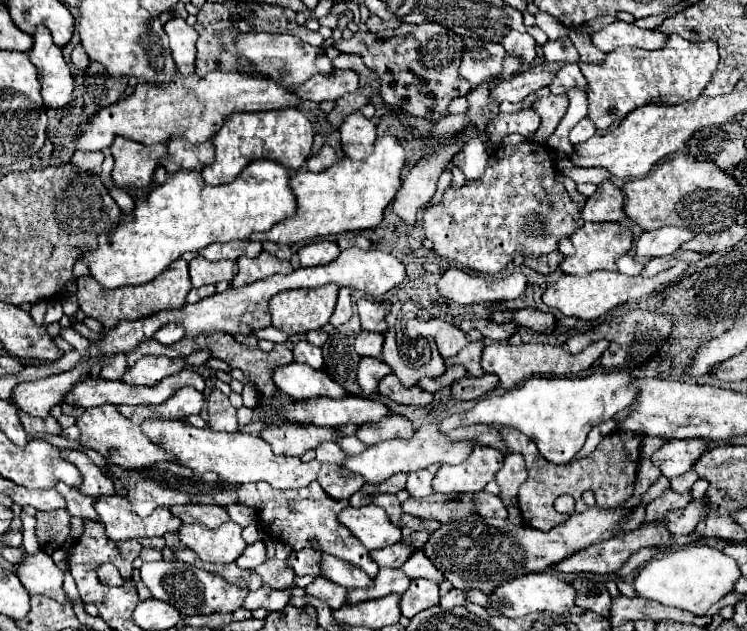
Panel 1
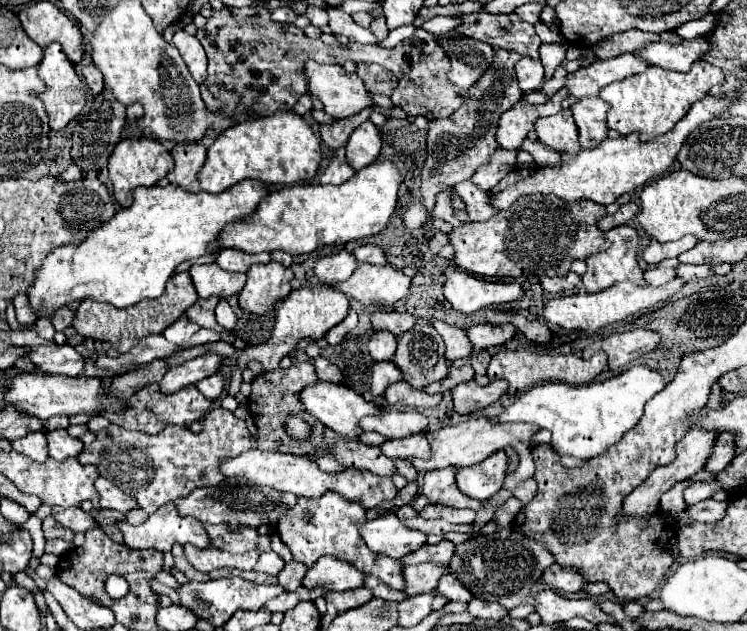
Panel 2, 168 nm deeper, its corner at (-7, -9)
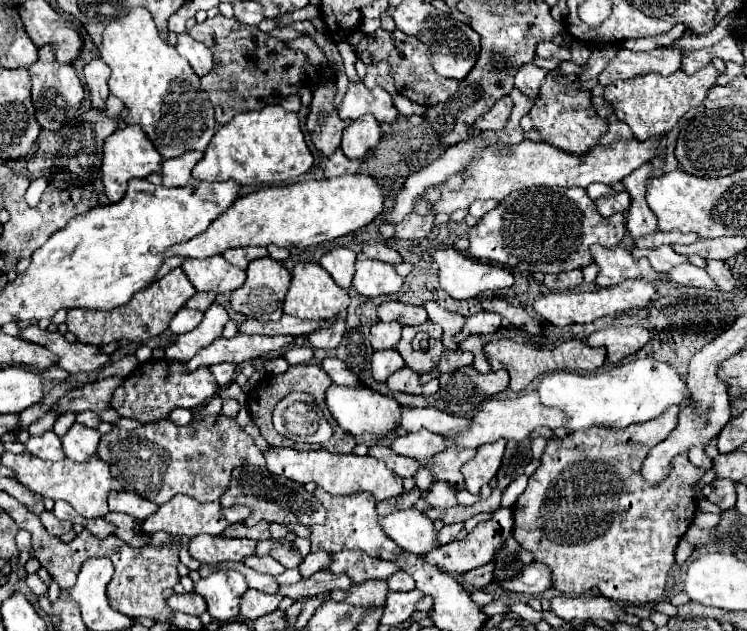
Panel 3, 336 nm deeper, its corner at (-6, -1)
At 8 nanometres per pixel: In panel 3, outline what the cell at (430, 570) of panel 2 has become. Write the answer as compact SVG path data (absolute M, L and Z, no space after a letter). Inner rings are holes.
M500 508L492 514L492 520L478 524L464 540L454 540L452 544L446 544L446 546L440 546L436 550L430 550L428 554L422 554L424 562L428 562L432 566L438 566L442 572L448 572L448 574L454 574L454 572L462 574L462 572L478 568L478 566L484 566L484 564L494 560L496 550L500 550L502 542L512 534L512 526L514 526L512 510L510 508Z

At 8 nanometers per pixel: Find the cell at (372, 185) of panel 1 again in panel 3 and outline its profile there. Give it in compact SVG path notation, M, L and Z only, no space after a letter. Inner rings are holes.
M348 174L322 180L300 180L282 186L264 186L256 192L240 196L220 218L216 218L196 238L172 246L168 256L208 258L222 254L228 248L240 246L296 246L308 248L324 240L340 238L348 232L360 230L378 218L384 210L384 196L378 180L366 174Z

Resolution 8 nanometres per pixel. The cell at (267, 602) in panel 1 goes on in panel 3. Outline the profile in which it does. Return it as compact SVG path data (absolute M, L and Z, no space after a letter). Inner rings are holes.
M328 570L324 572L316 572L310 578L302 578L300 582L292 584L292 586L280 586L276 594L280 596L288 596L288 598L300 598L300 596L316 596L322 592L332 592L334 588L346 590L352 586L352 580L344 574L332 574Z

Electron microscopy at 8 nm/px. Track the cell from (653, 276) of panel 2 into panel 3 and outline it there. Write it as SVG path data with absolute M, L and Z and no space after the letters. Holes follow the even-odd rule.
M680 264L680 266L674 266L672 270L666 272L666 276L674 282L680 282L680 284L686 284L686 286L700 286L700 288L718 288L710 276L706 274L704 268L696 268L692 264Z

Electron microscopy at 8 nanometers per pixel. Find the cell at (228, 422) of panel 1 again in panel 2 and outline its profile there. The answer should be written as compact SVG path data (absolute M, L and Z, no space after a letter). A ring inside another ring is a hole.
M217 406L205 416L205 424L199 434L193 434L185 426L167 426L159 434L151 436L111 424L97 434L97 440L87 446L77 460L81 464L97 466L103 478L135 498L147 514L153 514L163 504L185 498L195 488L219 484L223 480L219 462L223 458L235 458L249 448L253 446L245 422L235 418L233 412Z

